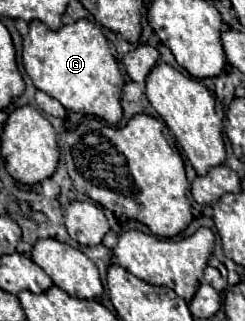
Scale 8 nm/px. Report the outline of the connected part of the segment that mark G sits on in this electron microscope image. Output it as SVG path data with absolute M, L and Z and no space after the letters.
M80 19L52 31L42 21L32 21L30 33L24 37L22 61L34 87L60 101L68 111L92 115L110 125L122 119L120 93L126 81L98 23Z

